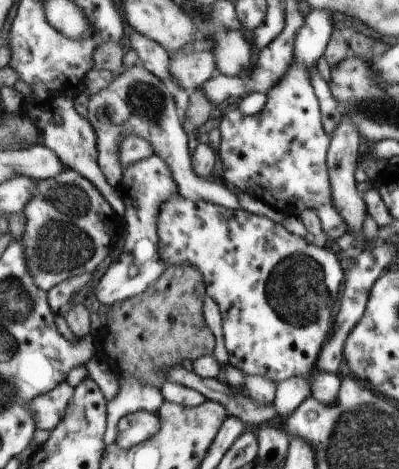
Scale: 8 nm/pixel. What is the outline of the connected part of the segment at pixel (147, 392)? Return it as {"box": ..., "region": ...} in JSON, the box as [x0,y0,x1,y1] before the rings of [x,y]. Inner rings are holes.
{"box":[103,373,165,446],"region":[[[127,373],[118,376],[114,388],[118,389],[117,393],[107,396],[105,403],[106,424],[103,434],[105,446],[115,443],[117,423],[123,415],[136,411],[147,411],[156,415],[157,409],[165,401],[161,397],[160,390],[145,383],[137,383],[135,377]]]}

